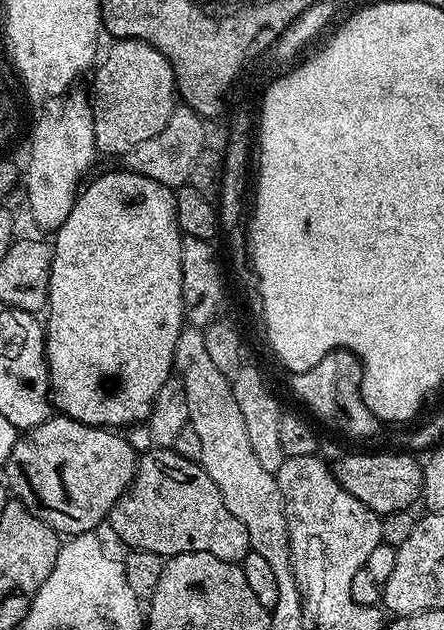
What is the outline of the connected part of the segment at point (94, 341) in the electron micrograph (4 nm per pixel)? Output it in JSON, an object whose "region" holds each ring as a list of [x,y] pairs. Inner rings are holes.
{"region":[[[128,168],[109,170],[106,174],[99,175],[93,183],[91,182],[78,193],[67,220],[63,220],[63,224],[55,231],[54,238],[57,239],[52,239],[51,242],[53,263],[49,277],[47,313],[44,315],[46,318],[43,318],[45,363],[49,366],[49,392],[52,405],[56,409],[58,406],[61,409],[58,411],[64,417],[79,420],[87,426],[122,428],[121,426],[133,426],[136,422],[144,423],[148,419],[159,388],[163,388],[163,384],[167,384],[167,380],[174,373],[175,344],[179,344],[179,336],[186,325],[183,304],[183,264],[181,263],[183,235],[177,226],[177,196],[174,187],[159,184],[159,180],[151,180],[151,176],[143,176]]]}

